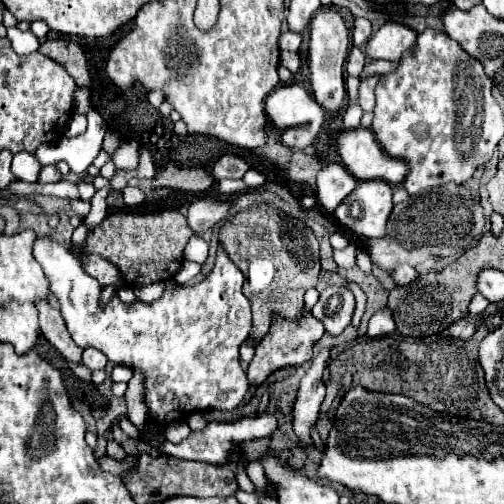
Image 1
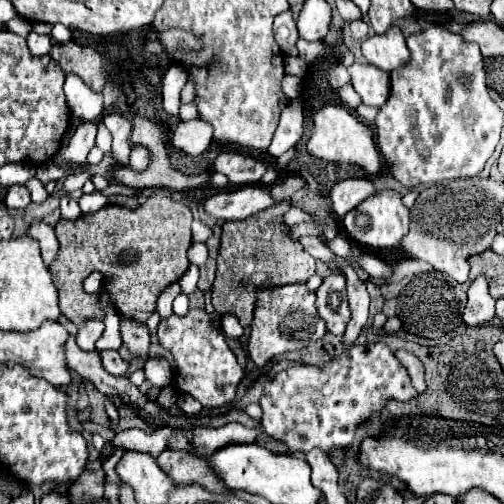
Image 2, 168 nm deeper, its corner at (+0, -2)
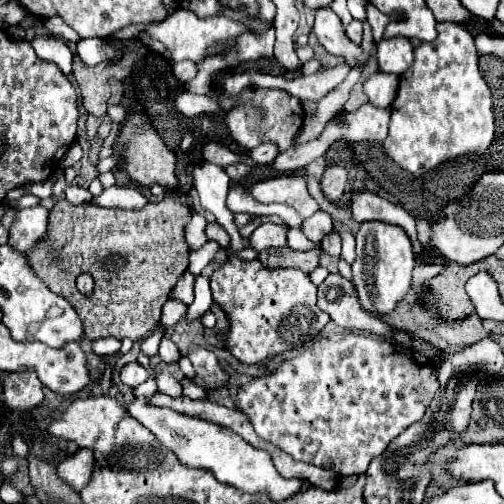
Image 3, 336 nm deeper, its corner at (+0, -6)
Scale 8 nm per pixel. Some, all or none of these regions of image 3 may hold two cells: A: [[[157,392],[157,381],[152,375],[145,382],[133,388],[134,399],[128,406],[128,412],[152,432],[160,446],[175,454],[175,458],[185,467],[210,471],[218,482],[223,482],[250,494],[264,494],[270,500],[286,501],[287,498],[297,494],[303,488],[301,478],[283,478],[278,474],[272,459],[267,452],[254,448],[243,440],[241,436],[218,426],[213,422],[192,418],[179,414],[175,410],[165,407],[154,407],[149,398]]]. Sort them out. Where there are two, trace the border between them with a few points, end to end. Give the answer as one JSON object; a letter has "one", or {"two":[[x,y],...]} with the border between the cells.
{"A":"one"}

